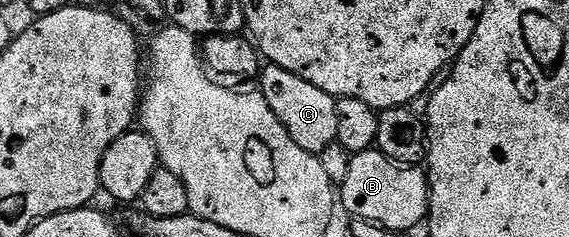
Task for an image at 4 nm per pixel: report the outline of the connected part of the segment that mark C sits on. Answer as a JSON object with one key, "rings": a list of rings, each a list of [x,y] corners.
{"rings":[[[268,64],[259,71],[258,89],[260,95],[270,104],[270,112],[278,116],[278,124],[290,132],[290,140],[298,144],[298,148],[306,148],[306,152],[319,155],[334,144],[338,136],[337,99],[322,92],[322,88],[314,88],[310,80],[302,80],[302,76],[294,76],[294,72],[286,72],[286,68]]]}

